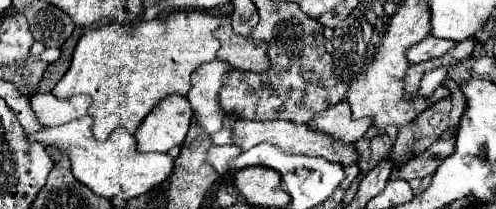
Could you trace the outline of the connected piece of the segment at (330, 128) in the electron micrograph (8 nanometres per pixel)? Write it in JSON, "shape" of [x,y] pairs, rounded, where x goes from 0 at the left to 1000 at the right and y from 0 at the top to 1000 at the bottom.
{"shape":[[[688,483],[679,502],[647,531],[623,589],[623,608],[631,608],[635,627],[651,627],[659,646],[675,646],[692,684],[716,684],[716,675],[724,675],[740,636],[748,589],[752,589],[748,560],[712,569],[704,493]]]}

